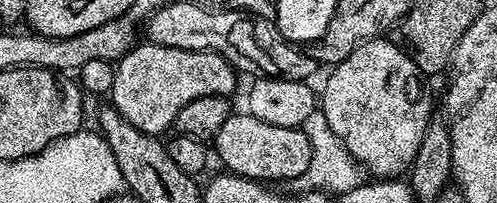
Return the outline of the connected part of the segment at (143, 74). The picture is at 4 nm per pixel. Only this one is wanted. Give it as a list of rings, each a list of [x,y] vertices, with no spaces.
[[[143,41],[132,47],[122,59],[118,60],[109,99],[115,110],[125,117],[125,121],[137,125],[137,129],[145,133],[162,136],[163,130],[174,124],[177,113],[181,113],[181,109],[185,109],[189,101],[197,101],[197,97],[209,97],[210,95],[234,96],[237,91],[235,75],[237,76],[236,68],[232,67],[230,61],[225,57],[217,53],[169,49],[165,45]]]

